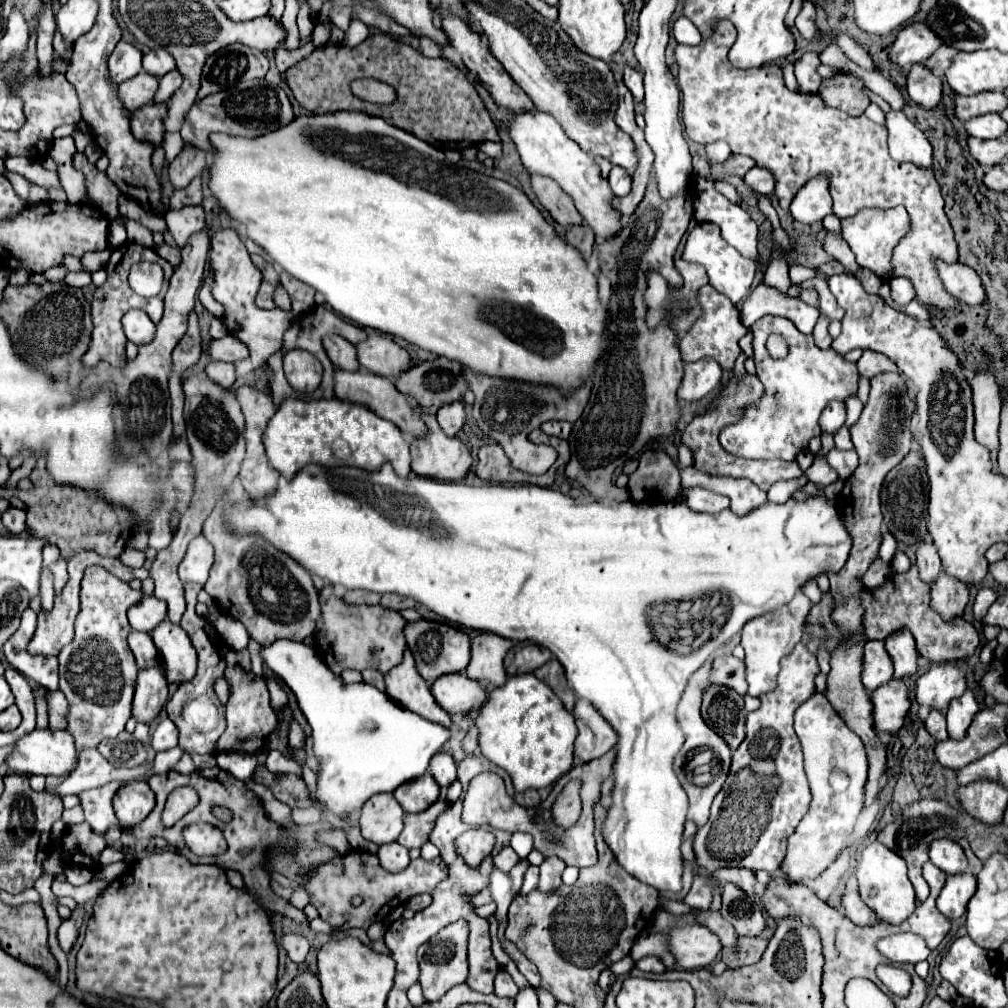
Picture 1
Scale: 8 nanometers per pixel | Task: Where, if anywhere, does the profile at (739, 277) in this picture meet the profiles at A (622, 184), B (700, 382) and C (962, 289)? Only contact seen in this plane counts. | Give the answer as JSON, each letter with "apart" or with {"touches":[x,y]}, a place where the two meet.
{"A":"apart","B":"apart","C":"apart"}

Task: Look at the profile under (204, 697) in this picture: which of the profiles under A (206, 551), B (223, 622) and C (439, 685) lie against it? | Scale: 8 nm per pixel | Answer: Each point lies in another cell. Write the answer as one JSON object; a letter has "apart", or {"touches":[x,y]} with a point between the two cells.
{"A":{"touches":[193,582]},"B":{"touches":[215,631]},"C":"apart"}

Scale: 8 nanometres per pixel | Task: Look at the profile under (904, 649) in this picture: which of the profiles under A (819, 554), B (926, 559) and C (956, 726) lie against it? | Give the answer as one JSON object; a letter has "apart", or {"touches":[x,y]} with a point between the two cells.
{"A":"apart","B":"apart","C":"apart"}

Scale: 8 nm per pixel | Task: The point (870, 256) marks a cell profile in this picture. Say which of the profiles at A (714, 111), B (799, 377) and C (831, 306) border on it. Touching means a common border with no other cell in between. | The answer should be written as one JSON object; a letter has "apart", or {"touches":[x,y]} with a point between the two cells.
{"A":{"touches":[887,208]},"B":"apart","C":"apart"}

